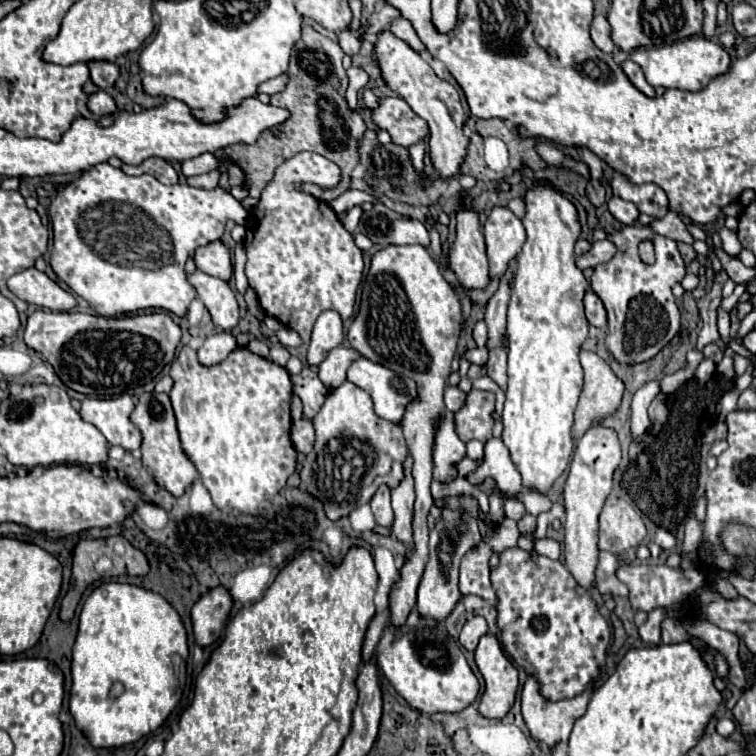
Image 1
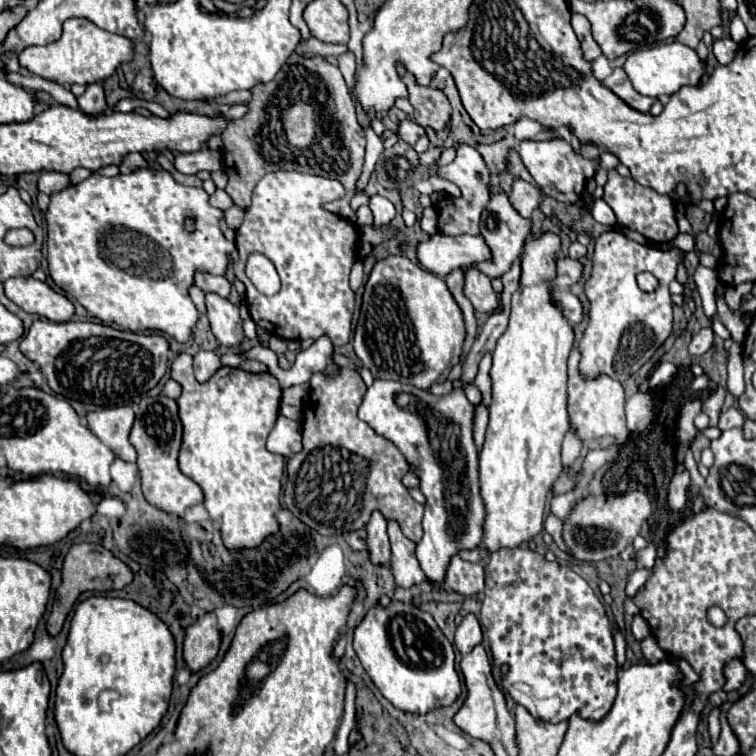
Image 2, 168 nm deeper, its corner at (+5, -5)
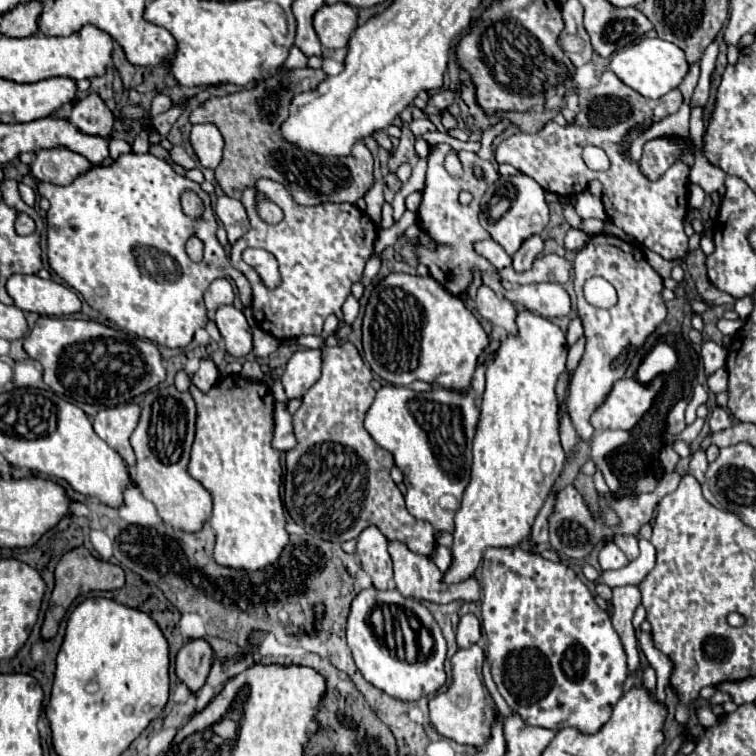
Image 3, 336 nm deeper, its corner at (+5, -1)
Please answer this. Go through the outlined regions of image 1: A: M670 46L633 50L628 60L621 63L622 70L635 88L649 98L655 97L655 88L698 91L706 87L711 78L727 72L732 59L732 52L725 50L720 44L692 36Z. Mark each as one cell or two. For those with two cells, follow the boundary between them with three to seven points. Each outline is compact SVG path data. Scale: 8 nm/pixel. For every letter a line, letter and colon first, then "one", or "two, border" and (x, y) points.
A: two, border (629, 59), (641, 69), (645, 79), (654, 88)

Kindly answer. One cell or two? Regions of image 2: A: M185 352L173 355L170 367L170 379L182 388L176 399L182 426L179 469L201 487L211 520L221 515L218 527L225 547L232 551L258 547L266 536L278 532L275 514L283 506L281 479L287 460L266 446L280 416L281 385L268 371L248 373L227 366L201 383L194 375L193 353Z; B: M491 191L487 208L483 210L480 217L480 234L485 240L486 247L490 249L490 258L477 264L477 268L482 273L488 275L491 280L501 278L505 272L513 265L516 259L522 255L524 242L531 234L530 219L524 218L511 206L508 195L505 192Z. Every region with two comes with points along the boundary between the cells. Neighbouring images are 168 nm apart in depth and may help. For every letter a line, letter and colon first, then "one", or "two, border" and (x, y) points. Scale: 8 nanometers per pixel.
A: one
B: one

